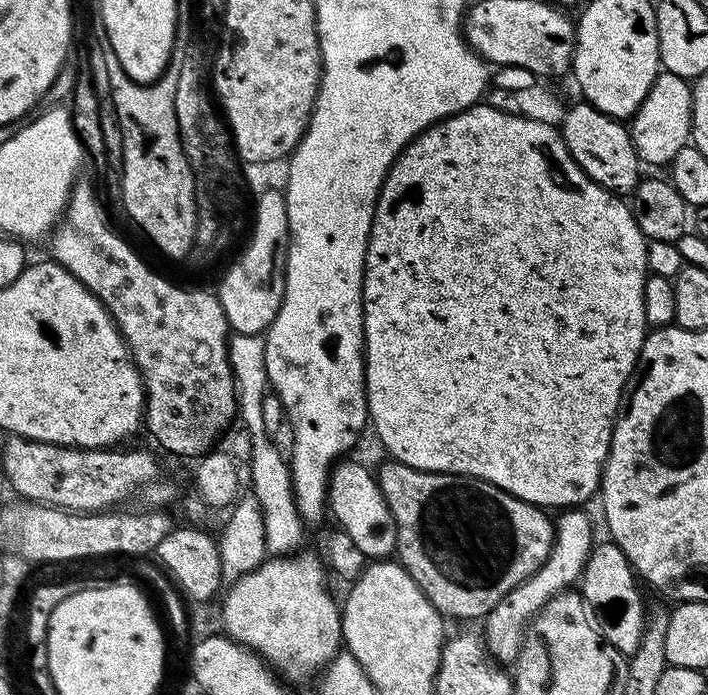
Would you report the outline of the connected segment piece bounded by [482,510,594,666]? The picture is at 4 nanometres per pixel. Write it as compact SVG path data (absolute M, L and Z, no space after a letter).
M564 510L559 516L554 524L556 541L552 543L552 549L543 566L514 590L510 590L510 594L506 594L506 598L502 598L502 602L498 602L498 606L494 606L494 610L483 617L482 635L484 643L488 645L488 655L501 665L515 665L516 655L520 653L520 647L534 617L540 613L542 606L546 606L546 602L550 602L550 598L554 598L559 592L569 591L579 581L584 563L588 561L588 553L594 547L592 524L584 510Z

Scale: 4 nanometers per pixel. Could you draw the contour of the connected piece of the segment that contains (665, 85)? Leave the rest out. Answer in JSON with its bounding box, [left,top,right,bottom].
[630,71,692,165]

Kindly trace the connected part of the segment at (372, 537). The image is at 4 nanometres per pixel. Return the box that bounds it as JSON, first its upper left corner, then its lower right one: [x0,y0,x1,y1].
[330,458,396,561]

